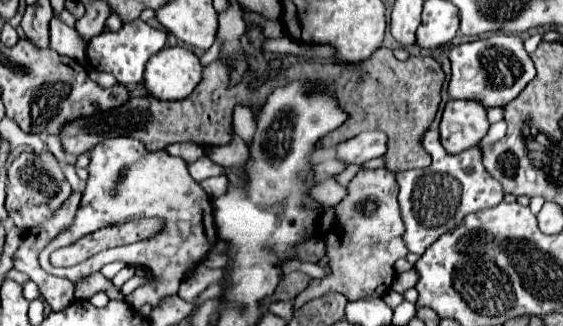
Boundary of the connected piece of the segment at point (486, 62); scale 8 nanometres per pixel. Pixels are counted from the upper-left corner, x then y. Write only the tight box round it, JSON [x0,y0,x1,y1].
[448,33,536,109]

